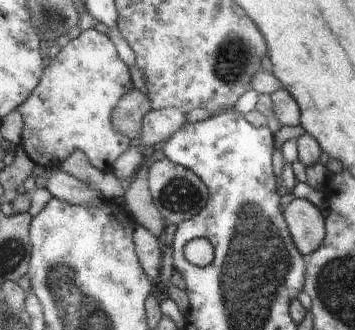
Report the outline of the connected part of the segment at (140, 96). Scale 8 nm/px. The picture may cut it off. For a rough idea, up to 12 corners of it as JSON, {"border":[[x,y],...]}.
{"border":[[133,89],[116,104],[112,124],[137,140],[152,109]]}

